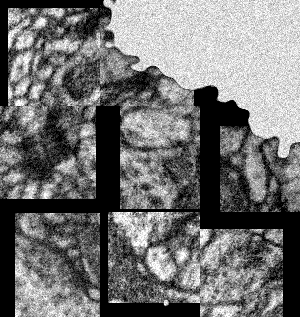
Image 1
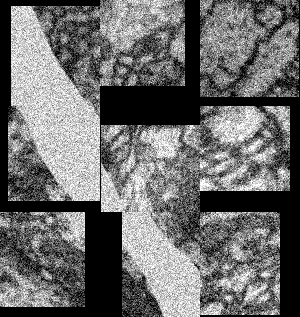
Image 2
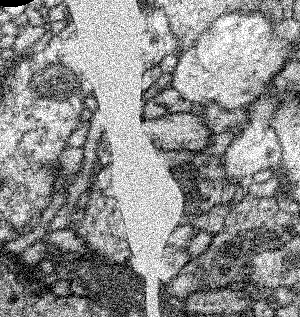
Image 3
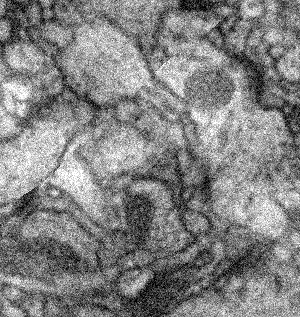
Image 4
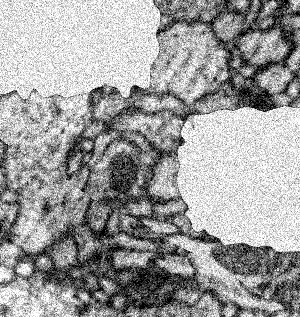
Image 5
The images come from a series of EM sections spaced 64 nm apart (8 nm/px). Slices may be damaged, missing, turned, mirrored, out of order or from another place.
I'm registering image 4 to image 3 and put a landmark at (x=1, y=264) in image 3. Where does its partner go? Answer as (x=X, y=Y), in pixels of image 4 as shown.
(x=255, y=260)

